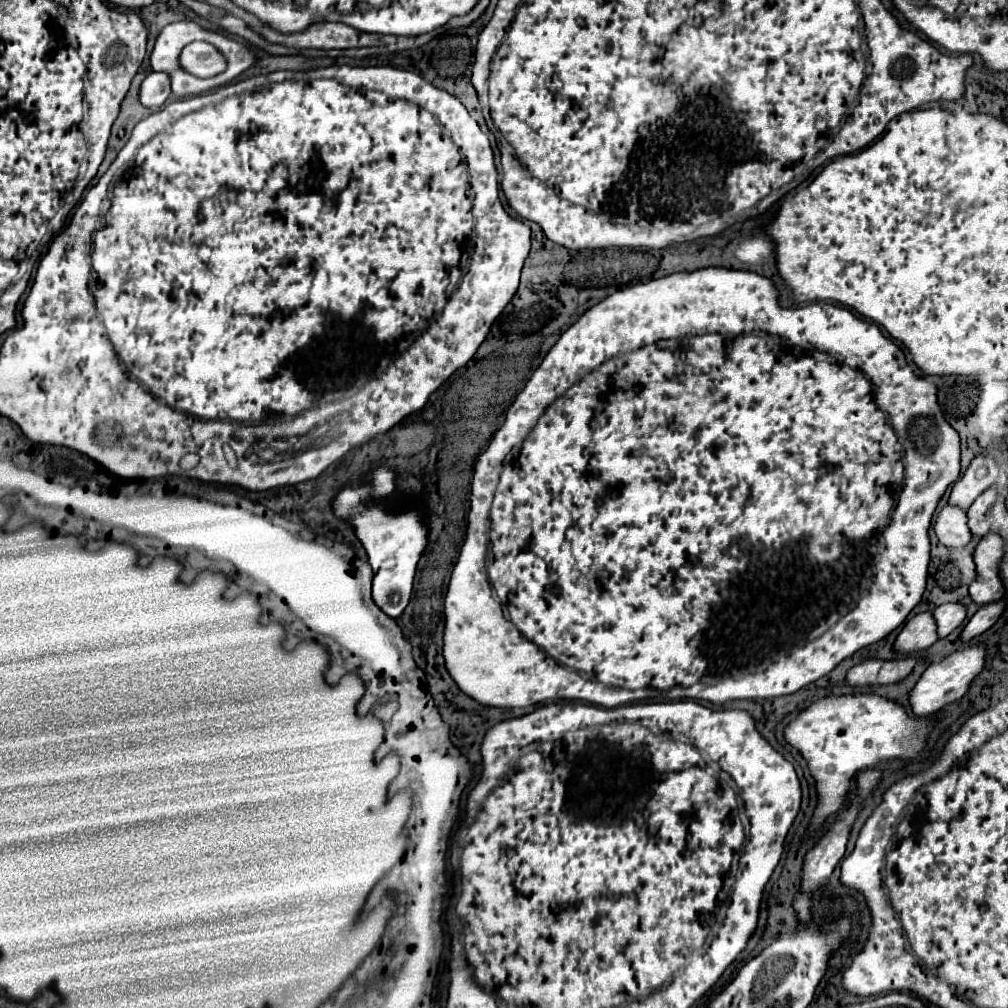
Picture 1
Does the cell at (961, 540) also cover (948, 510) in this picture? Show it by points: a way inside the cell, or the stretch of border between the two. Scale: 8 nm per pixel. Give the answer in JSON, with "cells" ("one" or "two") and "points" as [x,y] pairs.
{"cells":"one","points":[[964,537]]}

